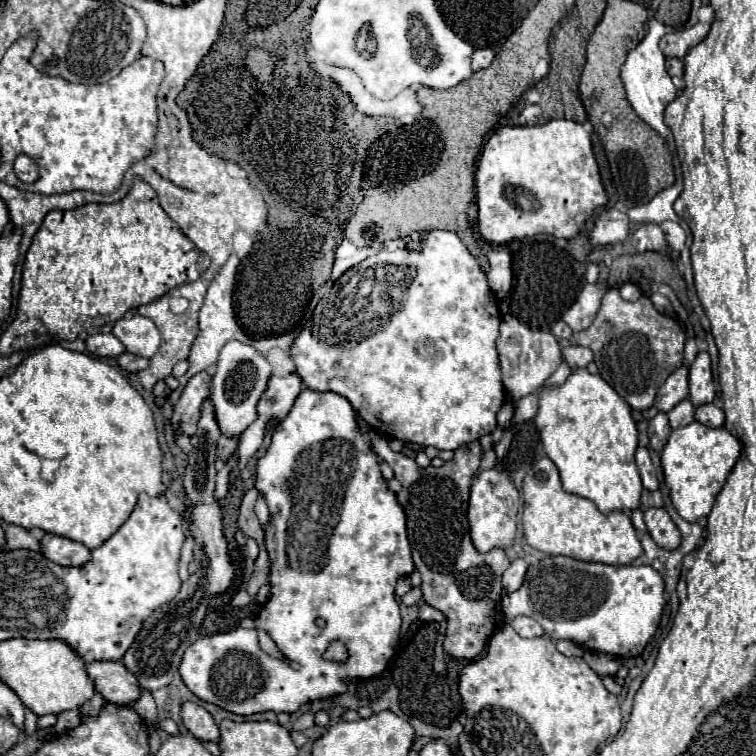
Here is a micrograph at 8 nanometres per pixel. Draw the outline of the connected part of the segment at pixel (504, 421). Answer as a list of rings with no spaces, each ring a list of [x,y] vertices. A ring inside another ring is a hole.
[[[505,402],[497,414],[497,422],[499,426],[509,426],[511,418],[513,418],[513,412],[515,412],[515,406],[511,402]]]

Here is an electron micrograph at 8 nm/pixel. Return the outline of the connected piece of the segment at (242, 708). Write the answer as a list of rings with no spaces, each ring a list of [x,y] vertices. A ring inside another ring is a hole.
[[[305,388],[299,398],[295,400],[293,408],[289,410],[289,414],[279,422],[279,426],[275,428],[273,432],[273,442],[267,450],[267,454],[263,458],[257,460],[257,472],[255,472],[255,488],[259,492],[265,494],[265,500],[267,500],[267,506],[269,506],[269,512],[271,512],[271,520],[265,524],[265,546],[267,546],[267,552],[269,552],[269,560],[271,560],[271,598],[269,602],[263,606],[263,610],[259,612],[259,616],[255,618],[255,628],[237,628],[237,630],[231,630],[231,632],[223,632],[223,634],[213,634],[213,636],[205,636],[205,638],[199,638],[197,642],[193,642],[185,654],[183,654],[183,660],[181,660],[181,666],[179,666],[179,674],[185,682],[185,686],[203,702],[211,702],[227,712],[233,712],[233,714],[239,714],[239,716],[251,716],[251,714],[257,714],[257,712],[267,712],[267,710],[273,710],[275,714],[279,712],[287,712],[287,714],[293,714],[297,712],[301,706],[309,704],[309,702],[315,702],[315,700],[327,700],[327,698],[335,698],[339,694],[345,694],[347,692],[347,684],[345,680],[347,678],[361,678],[361,680],[367,680],[367,678],[373,678],[377,674],[381,674],[387,666],[387,662],[391,660],[397,644],[399,644],[399,630],[401,630],[401,616],[399,616],[399,604],[395,600],[395,584],[399,578],[403,576],[411,576],[415,566],[413,566],[413,560],[411,560],[411,546],[409,546],[409,538],[407,538],[407,528],[405,528],[405,514],[403,514],[403,508],[395,496],[393,490],[389,490],[387,486],[387,480],[381,476],[381,470],[379,470],[379,458],[377,454],[371,450],[371,446],[365,442],[364,436],[359,432],[359,426],[357,426],[357,420],[355,420],[355,412],[351,408],[351,404],[335,394],[335,392],[313,392],[309,388]],[[317,618],[323,618],[325,620],[325,626],[319,628],[315,624]],[[259,630],[267,632],[271,636],[271,640],[277,644],[277,648],[281,650],[283,658],[273,658],[269,654],[263,654],[261,648],[259,648]],[[331,642],[343,642],[347,646],[347,660],[345,662],[333,662],[333,660],[325,660],[323,654],[327,652],[329,644]],[[291,664],[299,664],[299,670],[295,670]]]

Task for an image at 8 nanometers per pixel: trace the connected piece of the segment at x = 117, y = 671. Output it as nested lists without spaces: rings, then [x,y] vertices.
[[[91,662],[87,664],[87,674],[105,702],[131,704],[139,700],[143,692],[135,674],[129,672],[123,662]]]

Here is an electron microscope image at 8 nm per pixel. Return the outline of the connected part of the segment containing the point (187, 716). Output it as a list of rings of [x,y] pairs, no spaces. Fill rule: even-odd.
[[[193,702],[183,704],[181,708],[181,718],[183,726],[197,738],[197,740],[207,740],[207,742],[219,742],[219,726],[213,720],[213,716],[203,708]]]

